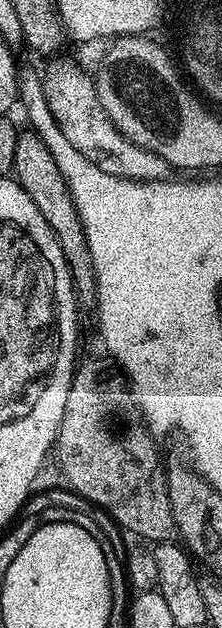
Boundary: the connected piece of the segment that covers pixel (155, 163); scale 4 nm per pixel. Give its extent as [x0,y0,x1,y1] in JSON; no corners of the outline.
[42,59,172,183]

